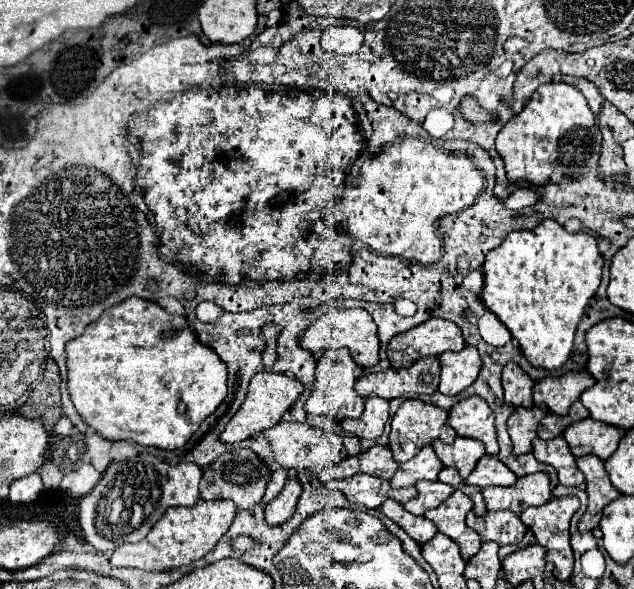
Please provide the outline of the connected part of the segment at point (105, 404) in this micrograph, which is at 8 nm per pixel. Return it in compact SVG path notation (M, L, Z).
M131 296L103 312L103 316L89 324L85 332L67 342L69 394L75 410L107 440L131 440L141 446L157 446L175 450L183 446L199 424L211 416L227 396L227 364L201 344L187 320L179 314L165 312L157 302Z

